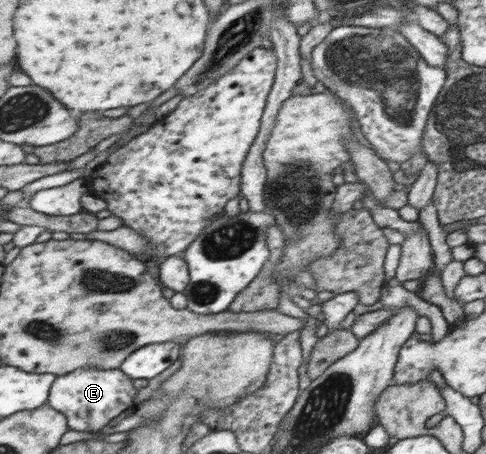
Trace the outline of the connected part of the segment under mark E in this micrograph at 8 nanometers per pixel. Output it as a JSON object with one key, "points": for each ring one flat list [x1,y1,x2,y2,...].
{"points":[[95,368,75,369,75,372,57,377,50,392,48,403,66,415,70,429,78,432,99,432,115,417,125,411,135,397,131,379,120,369,97,370]]}

